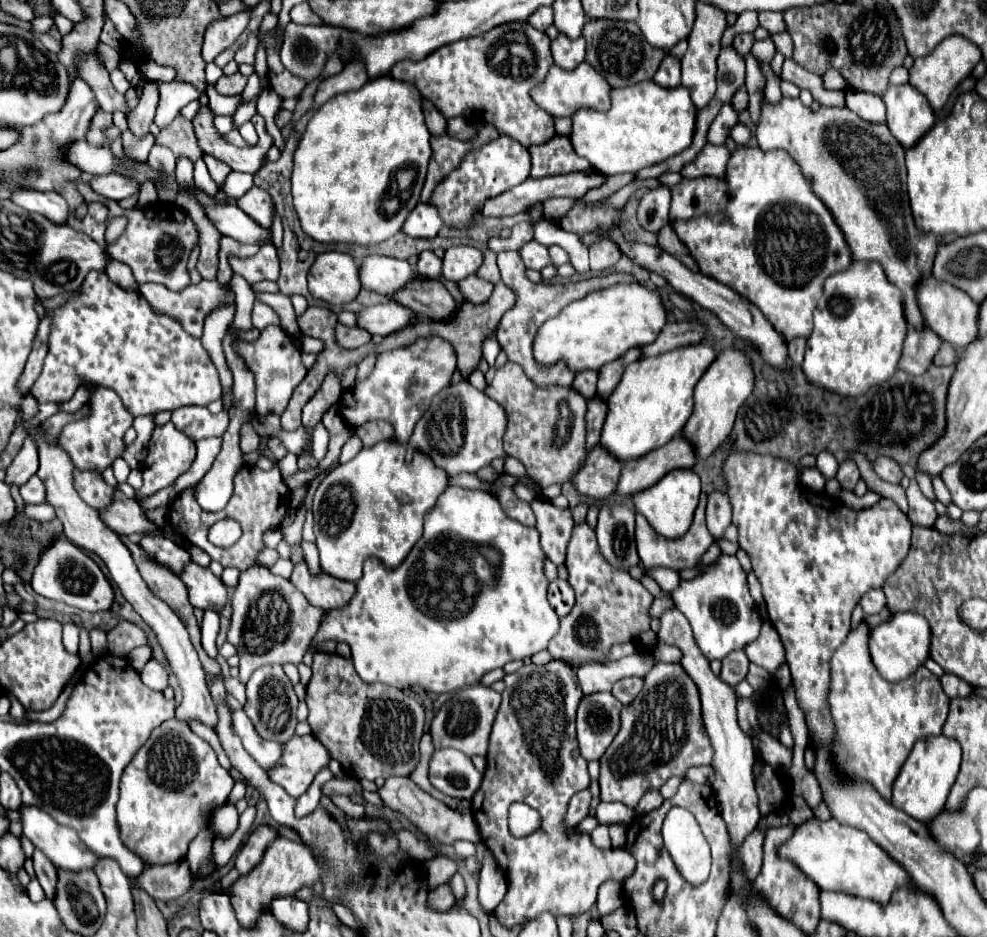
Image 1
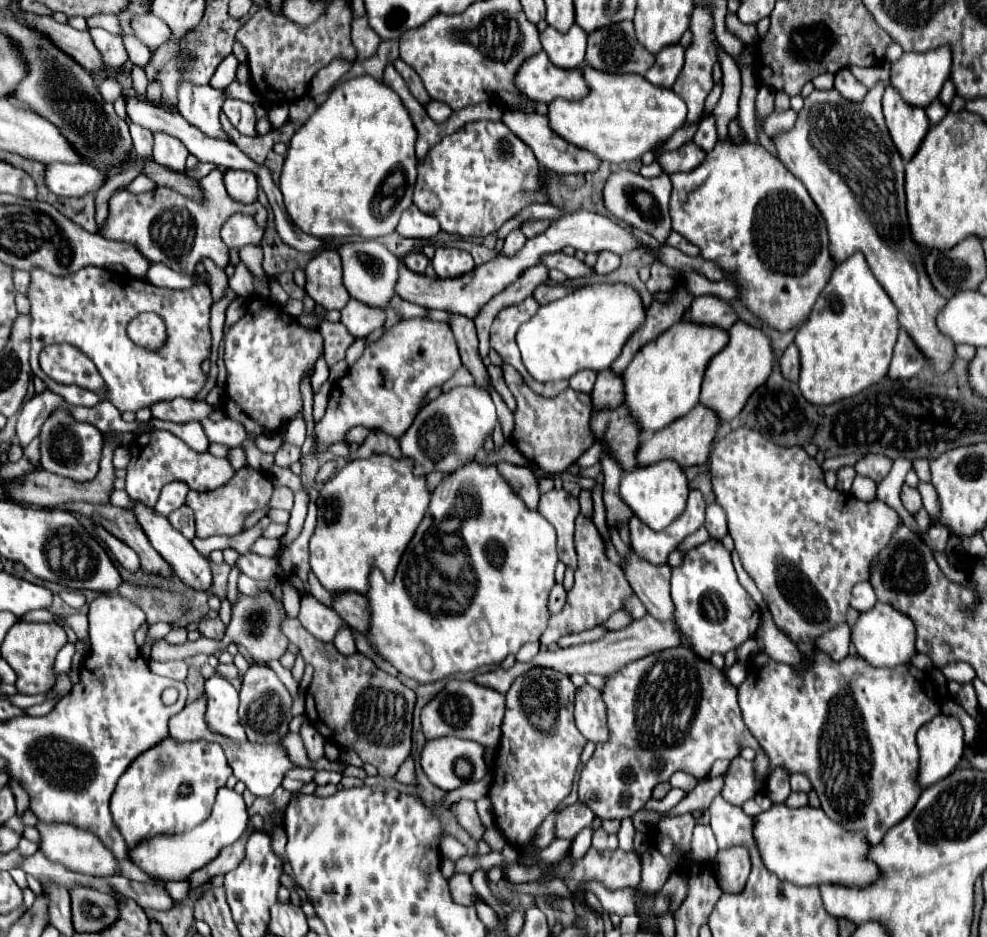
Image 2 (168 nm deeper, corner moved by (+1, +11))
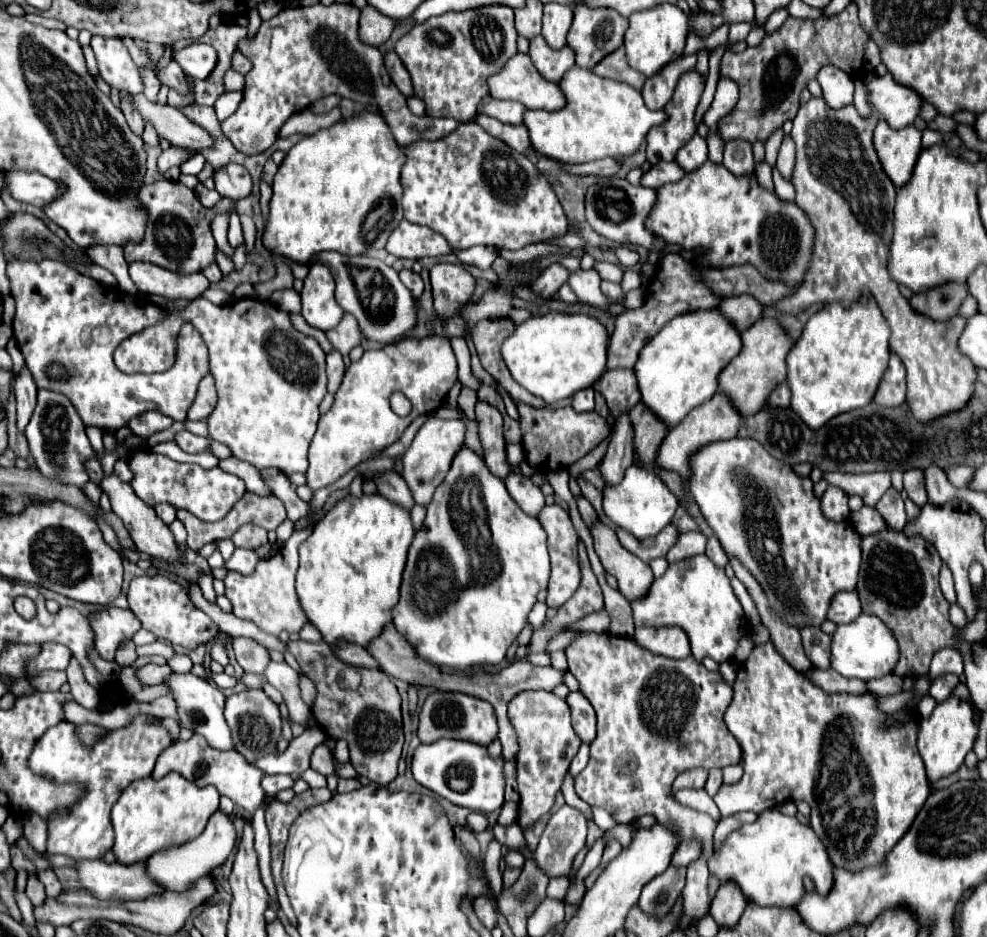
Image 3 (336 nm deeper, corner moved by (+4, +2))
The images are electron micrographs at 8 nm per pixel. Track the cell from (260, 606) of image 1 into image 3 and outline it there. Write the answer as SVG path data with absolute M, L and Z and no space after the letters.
M233 638L233 650L235 650L235 658L239 662L239 666L245 672L253 672L253 674L263 674L267 664L269 664L269 654L265 650L265 646L257 644L251 638Z

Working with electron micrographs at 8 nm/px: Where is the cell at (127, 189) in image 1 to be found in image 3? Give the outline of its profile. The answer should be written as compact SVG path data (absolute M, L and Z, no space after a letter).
M7 170L3 172L3 188L19 202L27 202L33 206L47 206L55 196L63 190L63 184L53 182L41 172L29 170Z

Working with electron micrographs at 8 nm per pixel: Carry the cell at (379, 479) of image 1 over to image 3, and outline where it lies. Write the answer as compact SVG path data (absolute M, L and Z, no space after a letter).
M381 494L375 496L347 496L337 502L327 516L313 528L313 534L299 546L299 570L297 570L297 598L305 610L307 622L313 624L323 642L331 648L339 644L339 638L351 644L367 648L371 638L377 638L387 624L391 624L391 608L399 602L401 574L407 560L407 550L413 542L413 524L405 508L387 502Z

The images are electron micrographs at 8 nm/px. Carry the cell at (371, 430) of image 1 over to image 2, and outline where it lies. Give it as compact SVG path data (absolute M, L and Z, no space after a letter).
M372 429L370 435L366 437L364 445L360 445L360 449L356 451L358 457L370 457L374 453L388 453L392 457L402 457L398 439L388 437L388 433L384 433L382 429Z

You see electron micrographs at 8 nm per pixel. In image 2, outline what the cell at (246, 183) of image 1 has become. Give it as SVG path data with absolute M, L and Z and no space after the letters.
M287 102L272 104L268 116L272 123L273 129L280 128L282 123L285 123L287 121L288 115L289 115L289 108Z

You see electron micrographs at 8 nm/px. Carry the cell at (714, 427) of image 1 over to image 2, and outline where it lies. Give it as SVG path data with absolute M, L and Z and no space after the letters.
M736 321L728 329L728 335L730 335L730 341L726 349L714 355L706 367L704 381L702 381L702 393L700 393L700 403L714 409L720 421L730 421L742 411L742 407L746 405L754 389L766 383L772 371L772 365L774 365L774 353L772 353L770 339L762 331L742 321Z

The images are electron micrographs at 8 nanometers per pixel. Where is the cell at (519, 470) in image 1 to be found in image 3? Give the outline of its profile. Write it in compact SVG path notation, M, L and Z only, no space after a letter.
M477 402L475 414L479 424L479 440L483 446L485 464L493 474L497 474L497 478L505 480L511 474L511 464L507 462L507 452L505 452L503 418L493 406L485 402Z

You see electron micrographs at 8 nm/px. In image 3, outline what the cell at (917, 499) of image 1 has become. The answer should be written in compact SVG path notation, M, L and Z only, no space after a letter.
M891 488L875 506L875 510L881 514L881 518L885 518L885 524L887 528L893 528L893 530L903 530L905 526L905 508L903 508L903 500L901 500L901 494Z

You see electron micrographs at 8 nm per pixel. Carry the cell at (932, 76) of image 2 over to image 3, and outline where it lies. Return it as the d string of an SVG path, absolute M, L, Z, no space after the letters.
M889 74L865 84L867 102L893 130L915 122L923 100L911 88L897 84Z

